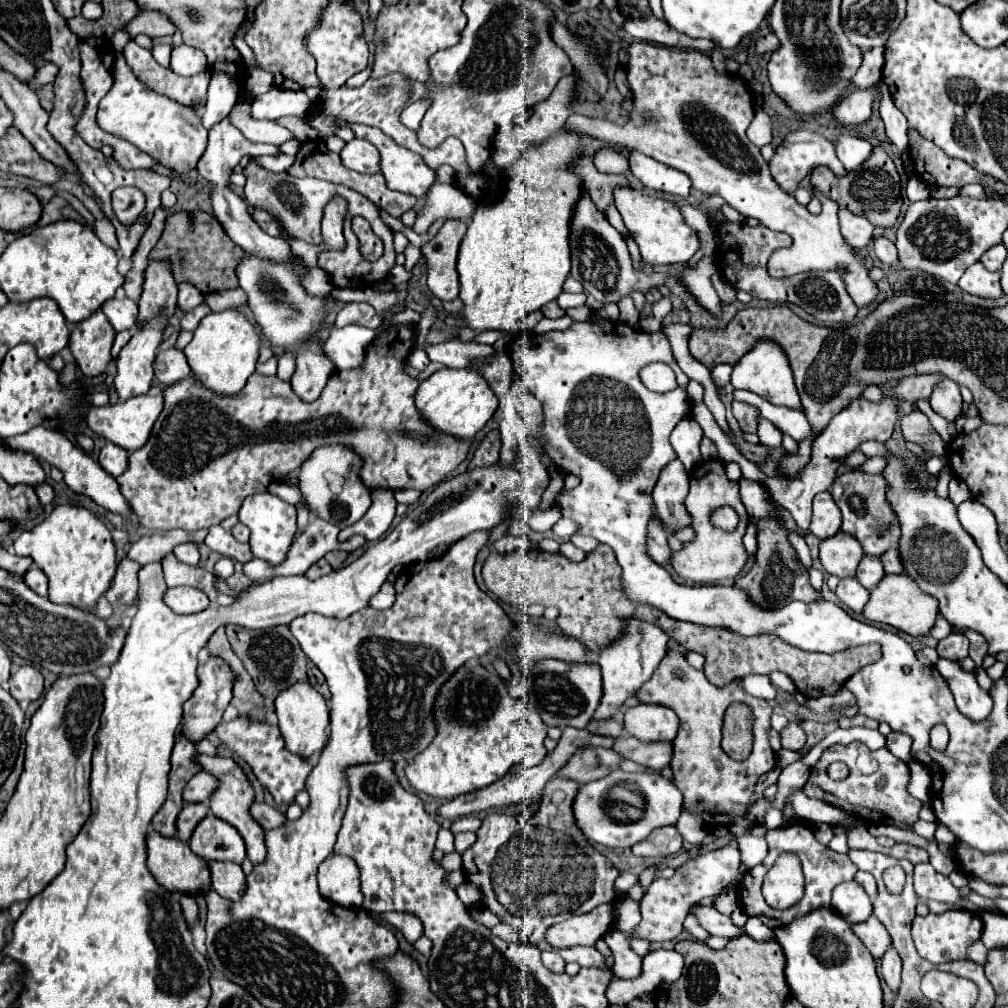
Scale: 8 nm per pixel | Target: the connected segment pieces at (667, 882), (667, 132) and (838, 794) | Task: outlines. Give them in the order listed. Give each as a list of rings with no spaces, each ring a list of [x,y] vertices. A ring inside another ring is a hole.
[[[733,837],[723,847],[701,853],[695,859],[681,865],[671,879],[655,879],[639,903],[640,910],[643,910],[643,918],[635,929],[635,935],[651,943],[675,939],[683,931],[683,921],[695,903],[699,903],[703,897],[715,897],[725,887],[737,883],[739,863],[739,847],[737,839]]]
[[[635,41],[629,45],[629,57],[627,79],[635,93],[633,117],[623,127],[615,127],[611,123],[601,123],[601,119],[571,115],[563,125],[565,131],[579,137],[601,139],[611,147],[639,151],[667,167],[679,169],[689,175],[693,189],[705,195],[721,195],[745,217],[757,217],[761,225],[789,233],[793,245],[771,255],[767,263],[769,275],[791,277],[805,271],[827,271],[837,263],[843,263],[849,271],[845,275],[847,291],[855,305],[871,307],[877,303],[879,289],[875,281],[869,279],[861,257],[845,245],[839,233],[839,205],[813,189],[823,211],[821,215],[811,215],[795,201],[795,197],[779,189],[759,147],[747,139],[745,129],[755,117],[755,107],[751,107],[751,87],[743,77],[717,73],[711,57],[695,49],[675,49]]]
[[[851,743],[851,745],[833,745],[827,747],[817,761],[817,765],[811,769],[811,777],[807,785],[803,787],[805,795],[811,799],[819,799],[825,803],[831,803],[851,815],[857,815],[859,819],[871,821],[871,823],[885,823],[895,825],[901,829],[911,829],[911,825],[919,819],[921,801],[913,799],[907,793],[907,781],[909,781],[909,769],[907,763],[897,759],[889,749],[877,749],[871,751],[863,743]],[[833,761],[847,763],[851,775],[843,781],[833,781],[827,777],[827,765]]]

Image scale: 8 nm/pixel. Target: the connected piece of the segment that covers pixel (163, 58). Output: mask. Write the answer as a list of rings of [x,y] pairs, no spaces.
[[[155,45],[151,53],[155,55],[155,61],[157,61],[159,65],[163,65],[163,67],[167,67],[167,69],[169,69],[169,59],[171,59],[171,45]]]

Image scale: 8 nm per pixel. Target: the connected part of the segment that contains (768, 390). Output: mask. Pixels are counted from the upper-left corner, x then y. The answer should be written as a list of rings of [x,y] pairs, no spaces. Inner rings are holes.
[[[765,339],[759,343],[755,343],[755,347],[751,351],[747,351],[747,355],[743,355],[739,359],[739,363],[733,365],[733,373],[731,373],[731,383],[735,389],[747,389],[757,393],[759,397],[771,401],[773,405],[785,405],[785,407],[793,407],[793,409],[801,409],[801,401],[793,383],[793,373],[789,367],[789,359],[785,355],[785,351],[779,347],[779,343]]]

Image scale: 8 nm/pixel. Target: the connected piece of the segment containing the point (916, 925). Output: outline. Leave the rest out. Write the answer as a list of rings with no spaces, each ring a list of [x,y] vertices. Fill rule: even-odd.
[[[951,909],[951,911],[939,913],[939,915],[931,913],[927,917],[917,915],[911,923],[911,935],[913,935],[913,941],[915,941],[919,955],[929,959],[935,965],[951,963],[951,961],[959,961],[959,959],[969,959],[967,947],[979,939],[981,931],[983,931],[981,915],[965,911],[965,909]]]

